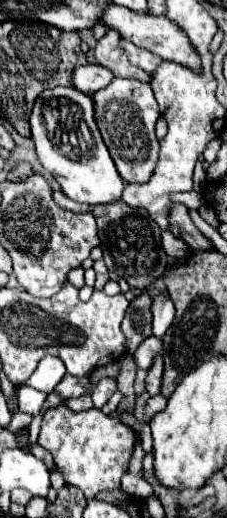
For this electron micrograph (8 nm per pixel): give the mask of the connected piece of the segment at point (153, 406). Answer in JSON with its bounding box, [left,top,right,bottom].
[145,395,167,421]

